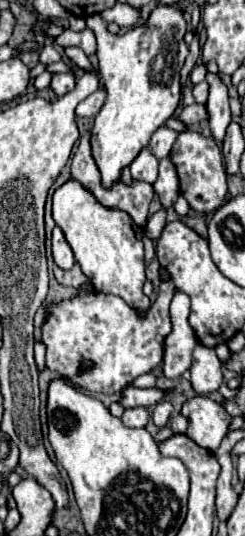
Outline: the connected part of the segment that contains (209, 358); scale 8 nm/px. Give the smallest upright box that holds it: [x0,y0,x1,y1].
[190,345,222,395]

